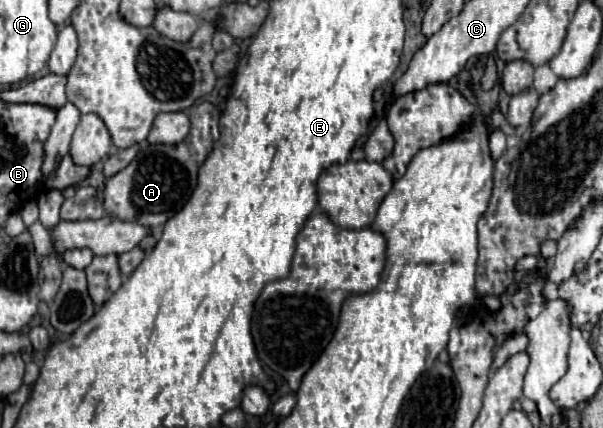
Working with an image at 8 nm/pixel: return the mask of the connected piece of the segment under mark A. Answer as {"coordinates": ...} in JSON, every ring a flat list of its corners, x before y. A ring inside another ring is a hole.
{"coordinates":[[211,103,193,105,189,111,191,133,177,145,147,145,141,153,119,173,105,181,103,189,103,207,109,217,121,221,135,221,145,227,163,225,173,217,191,197,197,171,209,155,213,143,219,139,219,109]]}

